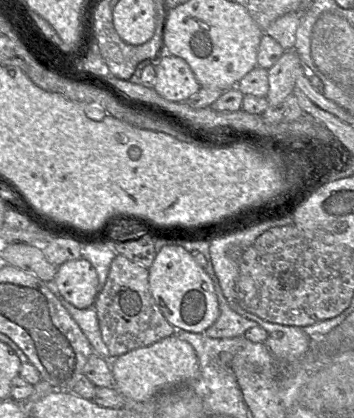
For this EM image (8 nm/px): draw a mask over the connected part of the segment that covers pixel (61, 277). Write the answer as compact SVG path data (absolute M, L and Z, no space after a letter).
M84 258L69 260L56 268L54 276L63 298L78 309L94 305L99 293L98 276L93 265Z

